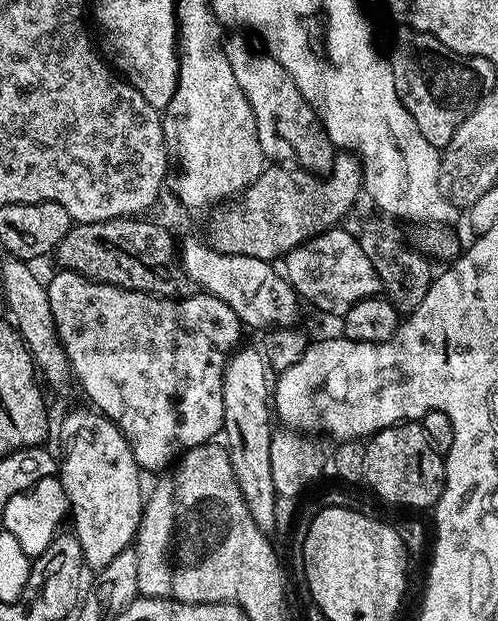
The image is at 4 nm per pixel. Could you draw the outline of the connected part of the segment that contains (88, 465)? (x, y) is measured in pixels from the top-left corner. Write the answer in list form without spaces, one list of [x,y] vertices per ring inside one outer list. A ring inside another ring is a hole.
[[[88,409],[73,410],[61,422],[65,459],[60,459],[59,477],[69,497],[71,533],[79,540],[84,565],[96,572],[134,545],[143,509],[143,471],[121,429],[96,409]]]

